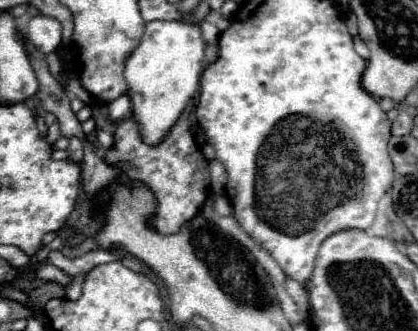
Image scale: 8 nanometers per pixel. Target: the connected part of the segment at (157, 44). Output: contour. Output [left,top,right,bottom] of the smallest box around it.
[125,18,205,144]

